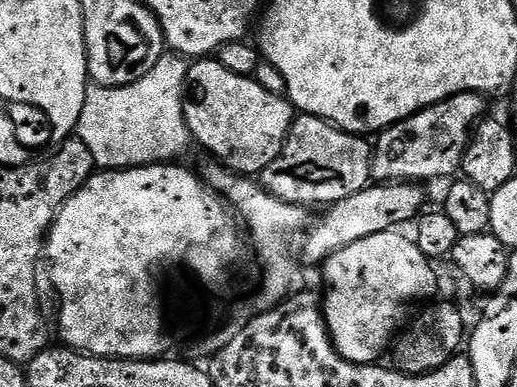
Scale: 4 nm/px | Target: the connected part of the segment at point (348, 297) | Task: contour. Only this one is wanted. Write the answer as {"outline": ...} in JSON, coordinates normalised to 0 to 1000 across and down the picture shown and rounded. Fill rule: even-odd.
{"outline":[[[778,597],[712,607],[712,618],[650,649],[627,677],[619,703],[631,724],[631,848],[665,933],[720,943],[741,930],[739,910],[756,899],[779,842],[847,747],[847,716],[832,685],[834,667],[822,664],[809,630]]]}

